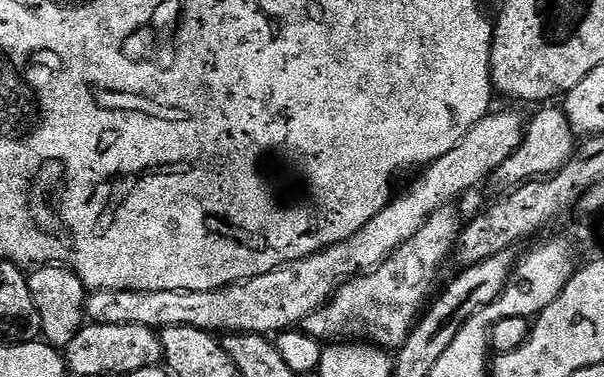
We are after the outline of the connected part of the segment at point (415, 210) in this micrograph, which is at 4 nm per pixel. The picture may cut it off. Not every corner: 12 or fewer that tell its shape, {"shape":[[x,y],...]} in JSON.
{"shape":[[491,112],[356,235],[212,291],[95,289],[96,325],[277,335],[493,178],[526,119]]}

